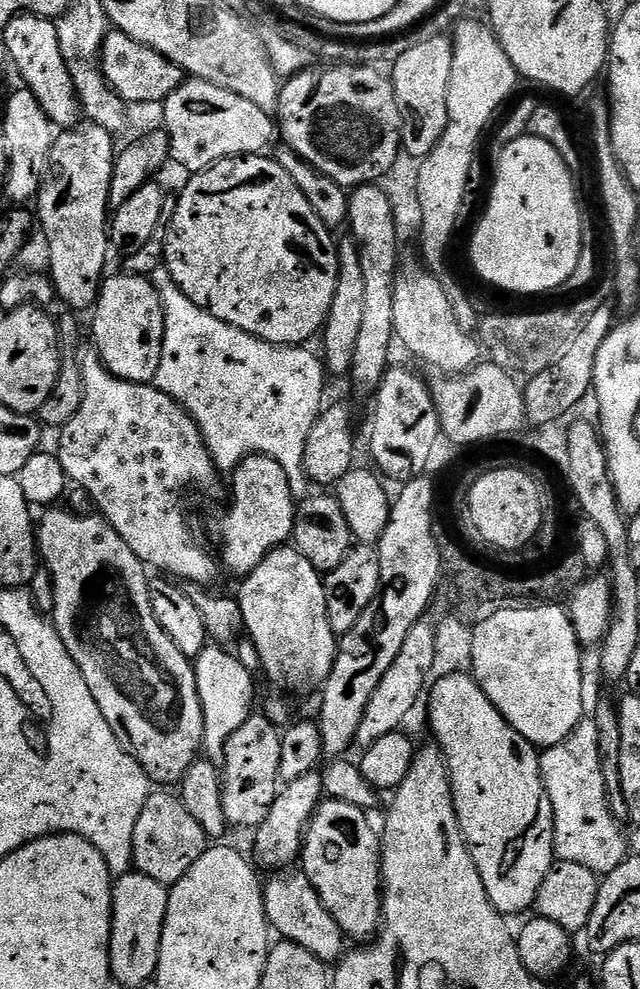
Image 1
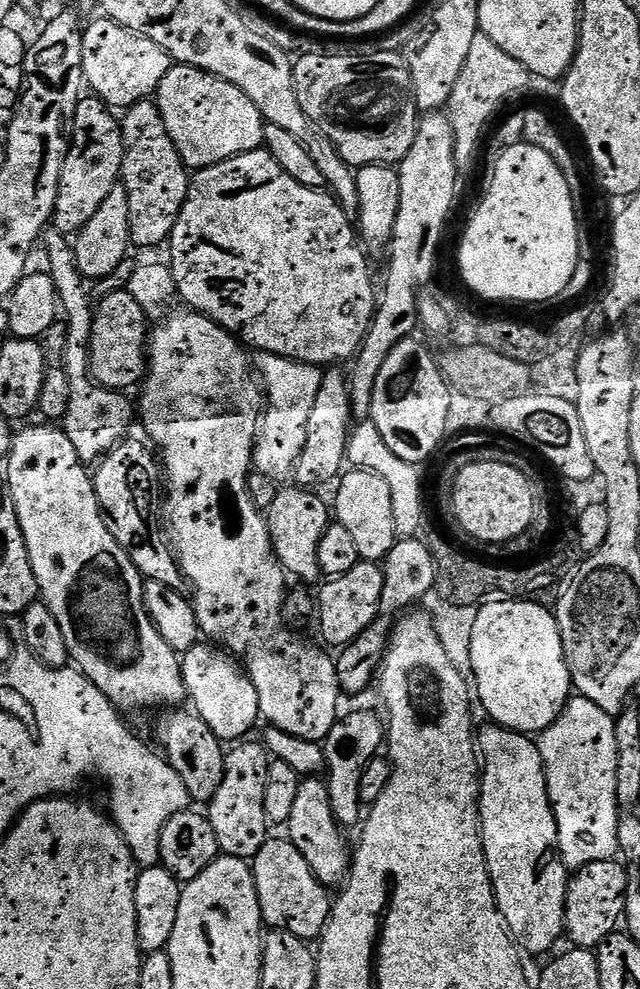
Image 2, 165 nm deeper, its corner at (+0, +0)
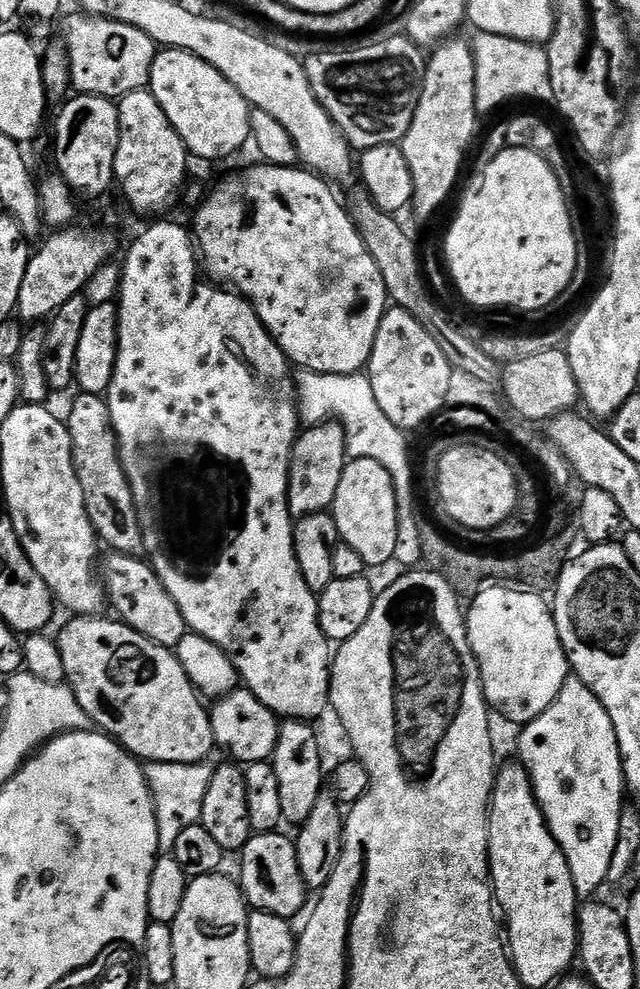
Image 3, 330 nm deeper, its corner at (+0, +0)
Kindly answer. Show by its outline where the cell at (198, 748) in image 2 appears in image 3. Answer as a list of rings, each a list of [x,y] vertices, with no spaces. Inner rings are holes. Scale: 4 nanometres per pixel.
[[[76,616],[65,626],[60,632],[60,637],[55,637],[54,643],[60,661],[62,662],[62,670],[64,678],[69,688],[72,689],[74,698],[78,702],[78,706],[82,706],[82,710],[87,714],[89,721],[99,731],[109,735],[113,740],[118,741],[128,753],[136,757],[141,762],[148,764],[202,764],[209,759],[208,755],[214,752],[214,741],[212,738],[212,718],[209,709],[206,707],[202,696],[197,692],[190,678],[187,677],[182,663],[176,656],[175,651],[170,648],[164,648],[160,644],[155,644],[150,638],[146,638],[142,634],[138,634],[131,626],[121,622],[119,619],[104,620],[105,618],[97,618],[94,616]]]

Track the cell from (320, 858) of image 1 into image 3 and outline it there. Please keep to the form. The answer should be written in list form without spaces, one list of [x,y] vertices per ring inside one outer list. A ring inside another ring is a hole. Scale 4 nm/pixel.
[[[289,720],[281,723],[280,737],[270,761],[274,774],[278,778],[278,795],[282,798],[282,814],[287,823],[299,826],[310,818],[314,802],[322,795],[326,784],[326,768],[320,761],[320,744],[316,741],[316,732],[311,723],[303,720]]]

